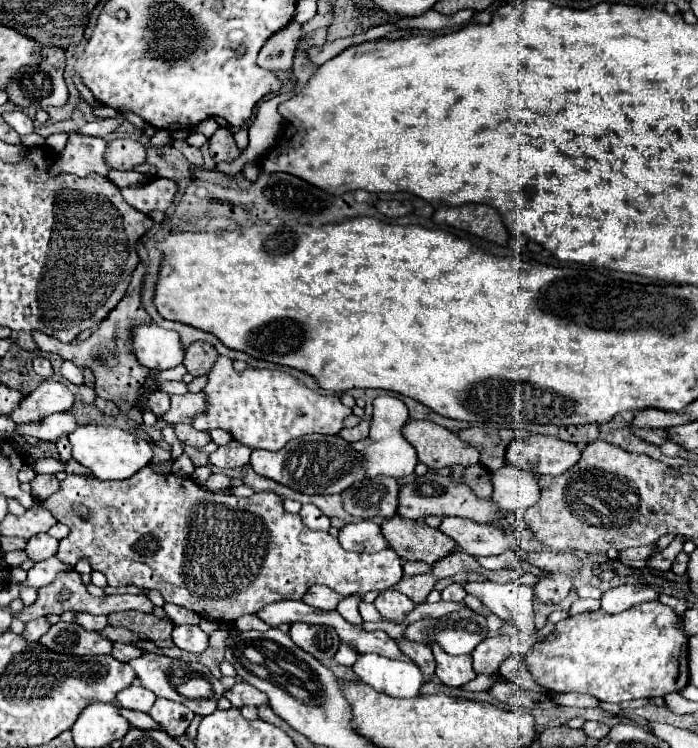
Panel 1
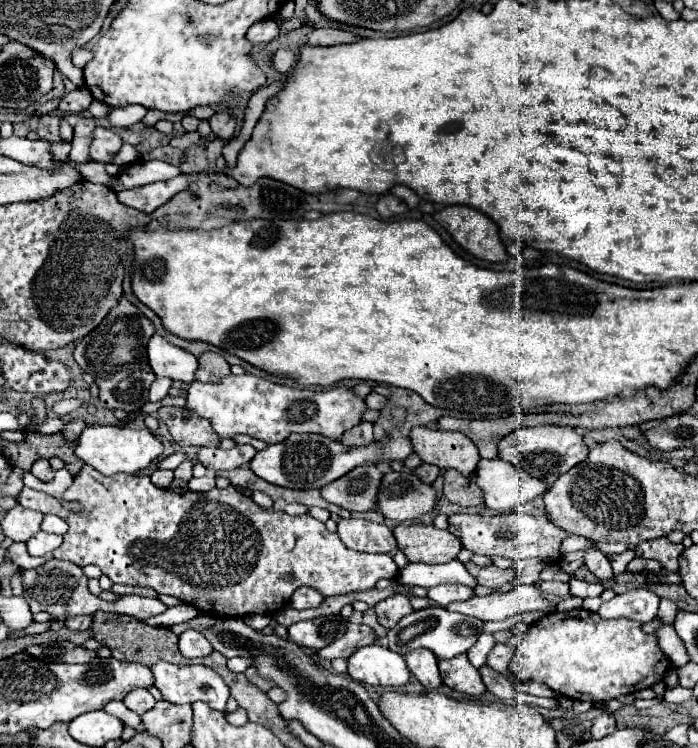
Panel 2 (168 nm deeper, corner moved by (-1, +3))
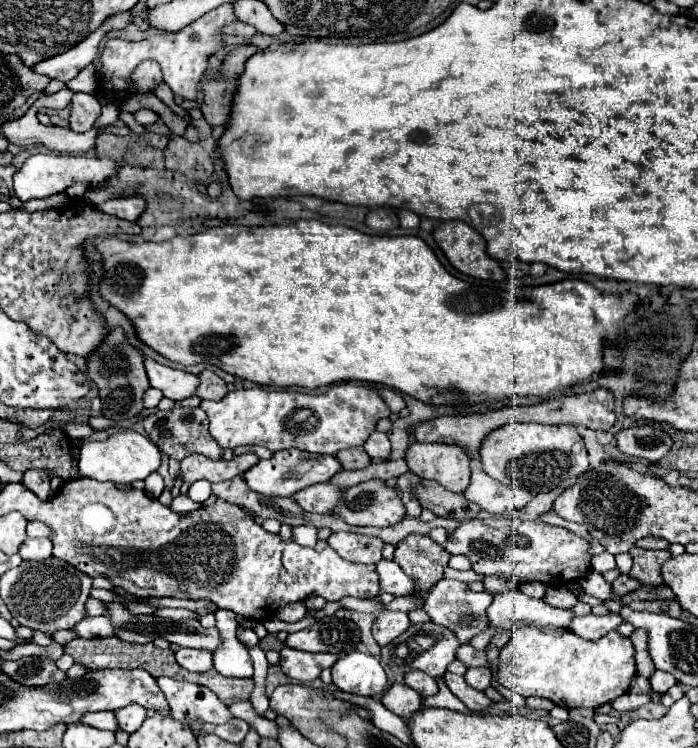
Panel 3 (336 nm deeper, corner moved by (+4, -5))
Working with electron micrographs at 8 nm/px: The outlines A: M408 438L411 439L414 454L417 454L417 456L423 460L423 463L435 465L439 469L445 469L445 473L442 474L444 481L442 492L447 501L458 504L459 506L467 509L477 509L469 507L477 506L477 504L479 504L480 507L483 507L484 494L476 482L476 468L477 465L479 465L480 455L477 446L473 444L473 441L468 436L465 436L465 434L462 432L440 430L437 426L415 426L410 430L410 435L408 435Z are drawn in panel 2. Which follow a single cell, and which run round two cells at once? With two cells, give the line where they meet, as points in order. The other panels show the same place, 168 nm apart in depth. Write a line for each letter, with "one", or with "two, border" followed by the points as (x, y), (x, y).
A: two, border (445, 470), (454, 468), (464, 475), (475, 473)

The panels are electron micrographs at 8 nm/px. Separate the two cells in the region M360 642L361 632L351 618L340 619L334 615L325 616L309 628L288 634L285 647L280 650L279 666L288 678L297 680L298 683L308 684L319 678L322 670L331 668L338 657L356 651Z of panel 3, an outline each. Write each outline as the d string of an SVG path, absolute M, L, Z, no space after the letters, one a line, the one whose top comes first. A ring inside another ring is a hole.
M325 616L319 622L288 634L285 646L306 653L332 653L341 657L356 651L361 642L361 632L351 618Z
M285 646L280 650L279 666L288 678L308 684L319 678L322 670L331 668L338 657L332 653L306 653Z

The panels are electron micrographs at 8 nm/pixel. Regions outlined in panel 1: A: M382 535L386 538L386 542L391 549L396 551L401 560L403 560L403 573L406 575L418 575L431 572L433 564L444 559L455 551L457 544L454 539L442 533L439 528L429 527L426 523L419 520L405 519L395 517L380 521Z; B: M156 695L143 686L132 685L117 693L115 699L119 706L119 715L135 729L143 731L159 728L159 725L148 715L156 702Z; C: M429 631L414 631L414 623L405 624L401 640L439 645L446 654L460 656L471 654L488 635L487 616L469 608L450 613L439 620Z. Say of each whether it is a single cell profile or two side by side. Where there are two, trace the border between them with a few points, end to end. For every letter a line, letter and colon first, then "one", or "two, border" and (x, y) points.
A: two, border (403, 562), (407, 560), (422, 561), (432, 566)
B: two, border (119, 707), (123, 706), (147, 713)
C: one

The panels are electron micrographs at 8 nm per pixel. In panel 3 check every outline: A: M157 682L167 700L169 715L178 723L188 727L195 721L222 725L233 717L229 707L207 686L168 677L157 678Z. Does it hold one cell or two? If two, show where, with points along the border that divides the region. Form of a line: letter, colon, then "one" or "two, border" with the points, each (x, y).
A: one

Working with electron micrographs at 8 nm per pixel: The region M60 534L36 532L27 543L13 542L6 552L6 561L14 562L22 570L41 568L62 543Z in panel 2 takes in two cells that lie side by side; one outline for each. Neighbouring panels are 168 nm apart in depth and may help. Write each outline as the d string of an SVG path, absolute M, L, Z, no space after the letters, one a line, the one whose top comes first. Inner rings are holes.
M45 531L36 532L26 543L28 554L34 557L52 557L52 553L62 543L60 534Z
M13 542L6 552L6 561L14 562L22 570L41 568L48 557L34 557L28 554L26 543Z

